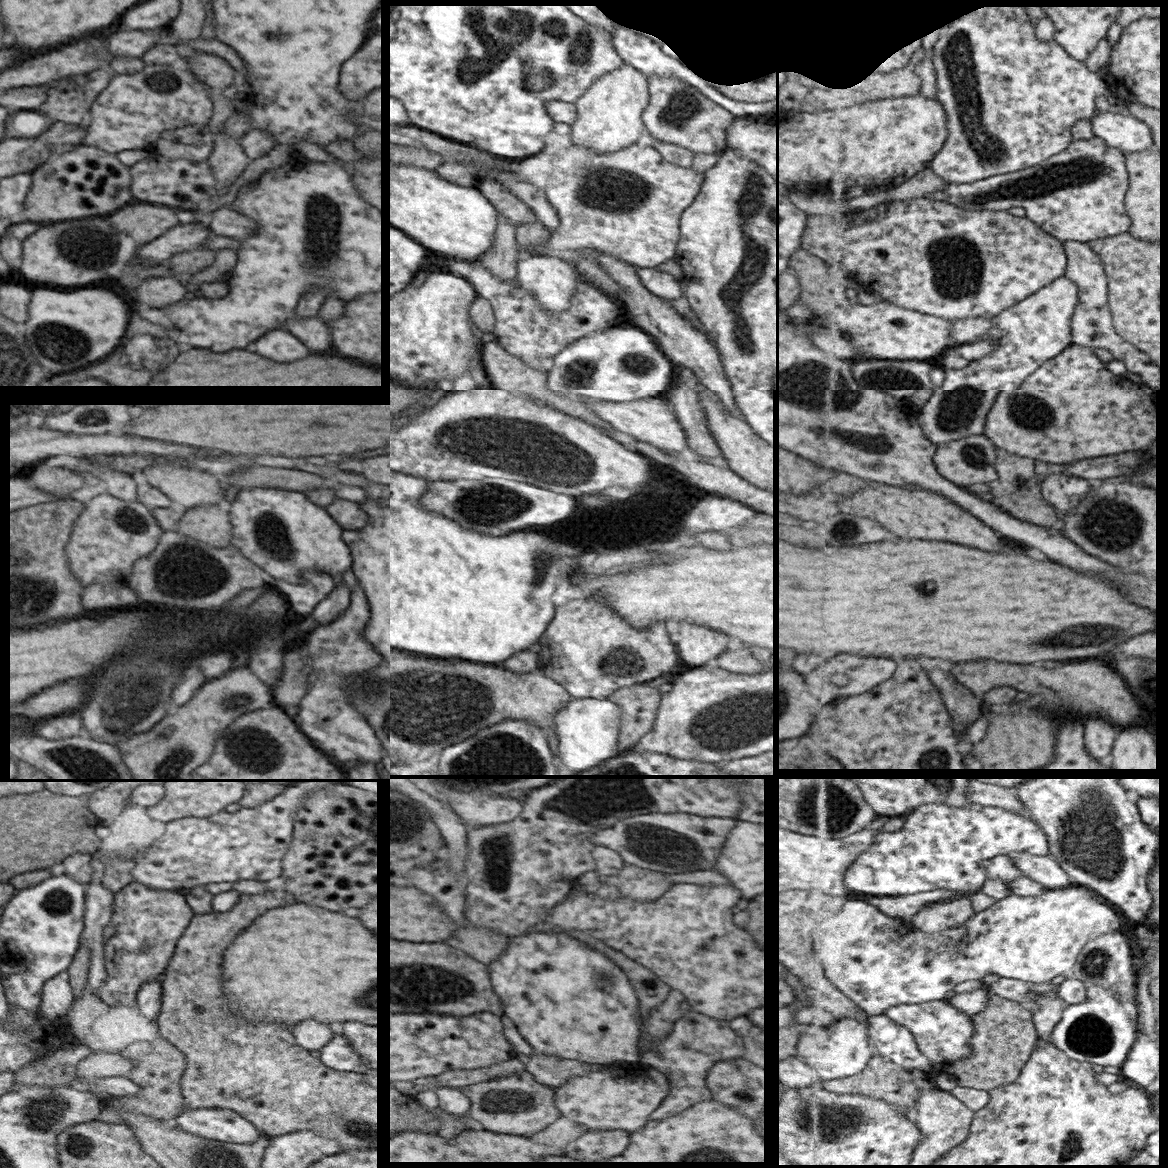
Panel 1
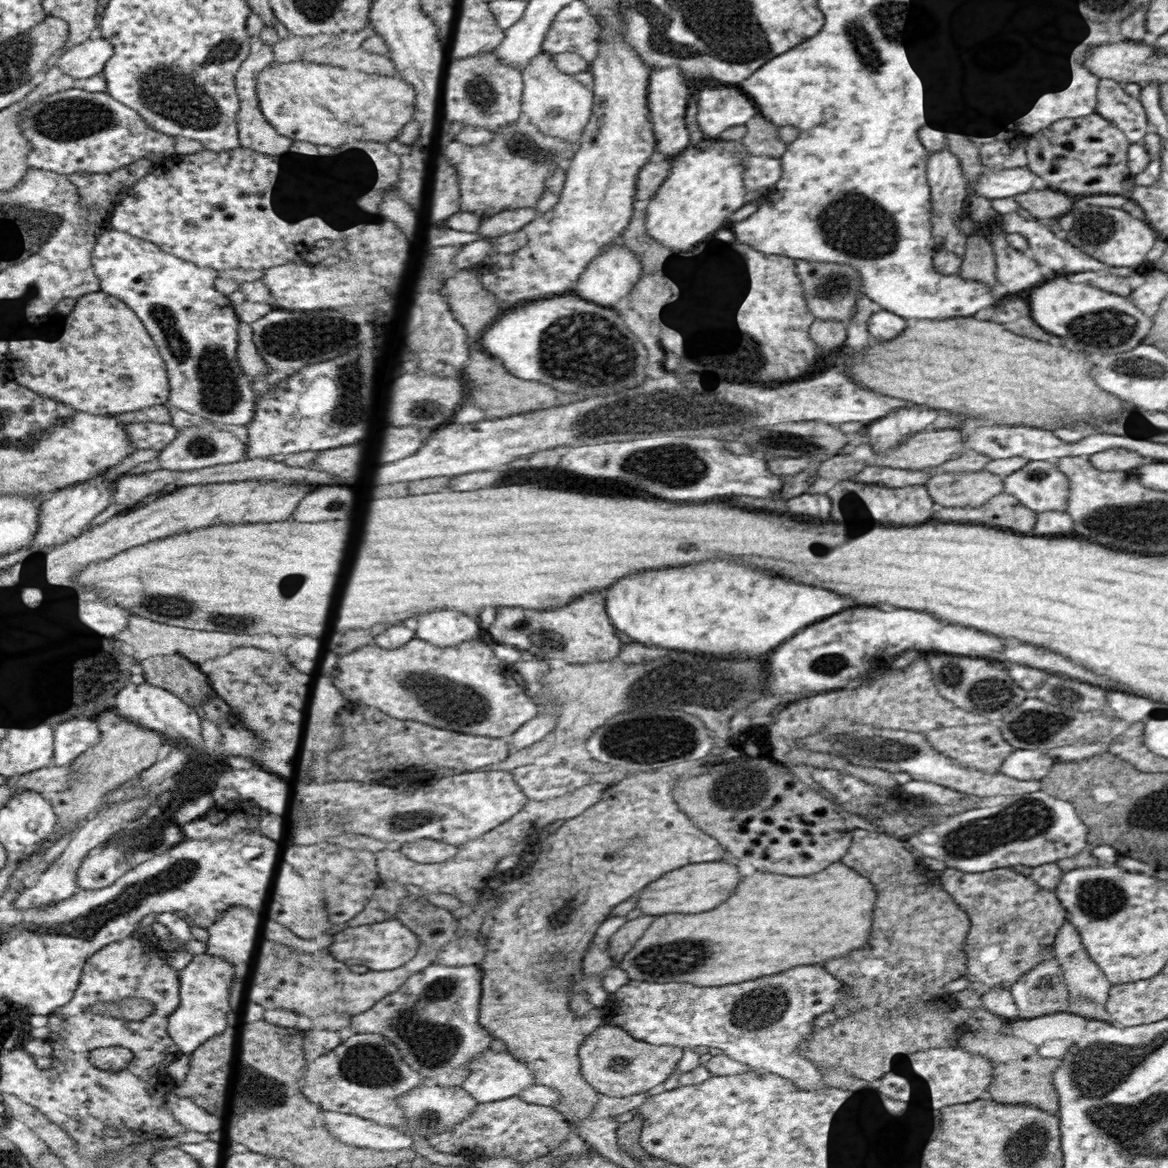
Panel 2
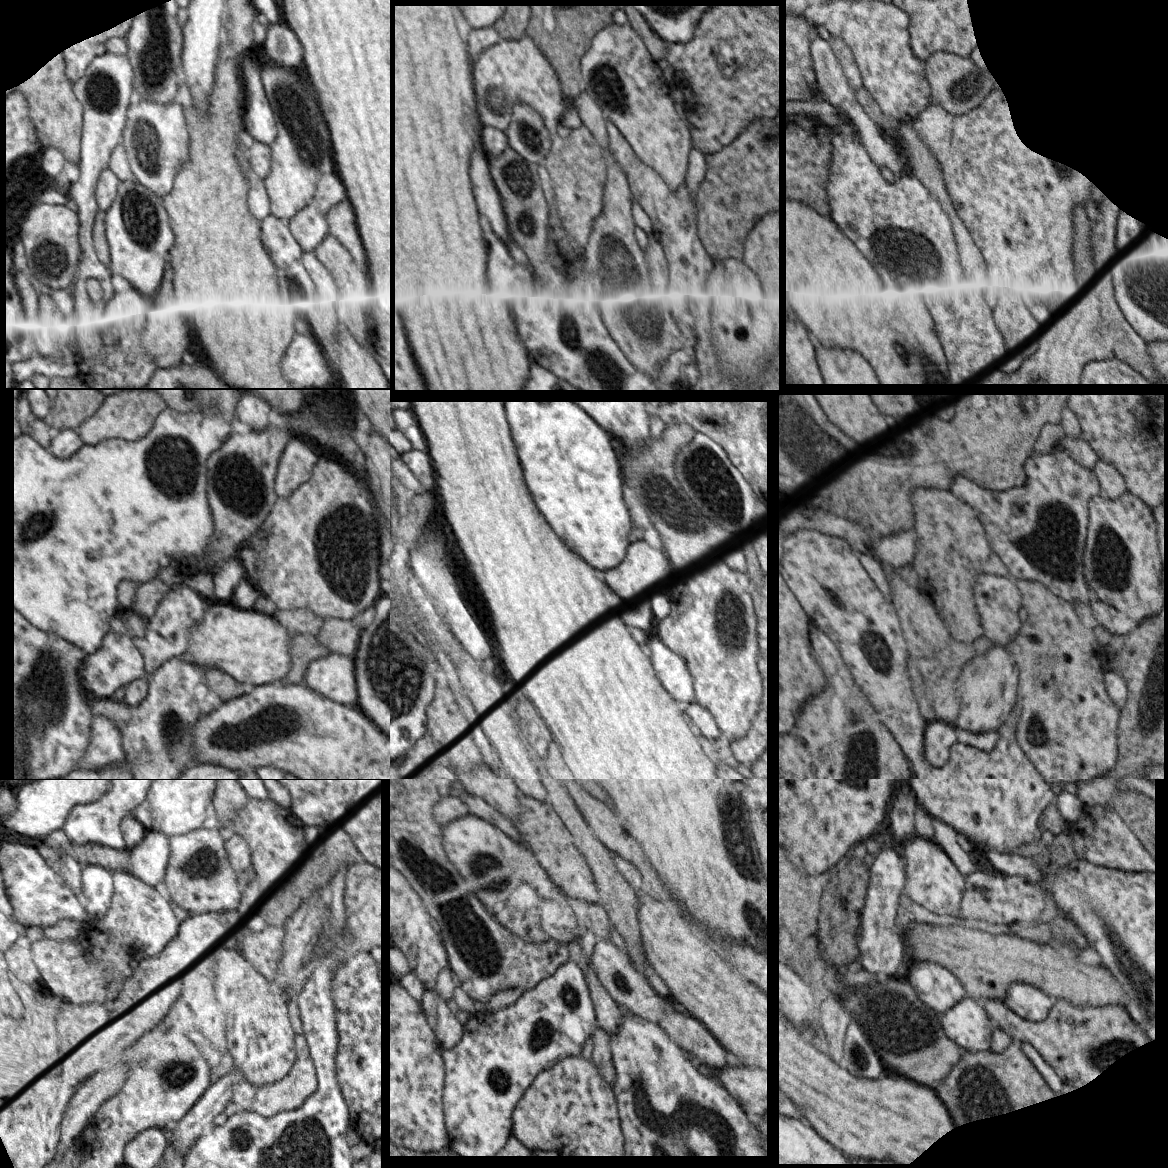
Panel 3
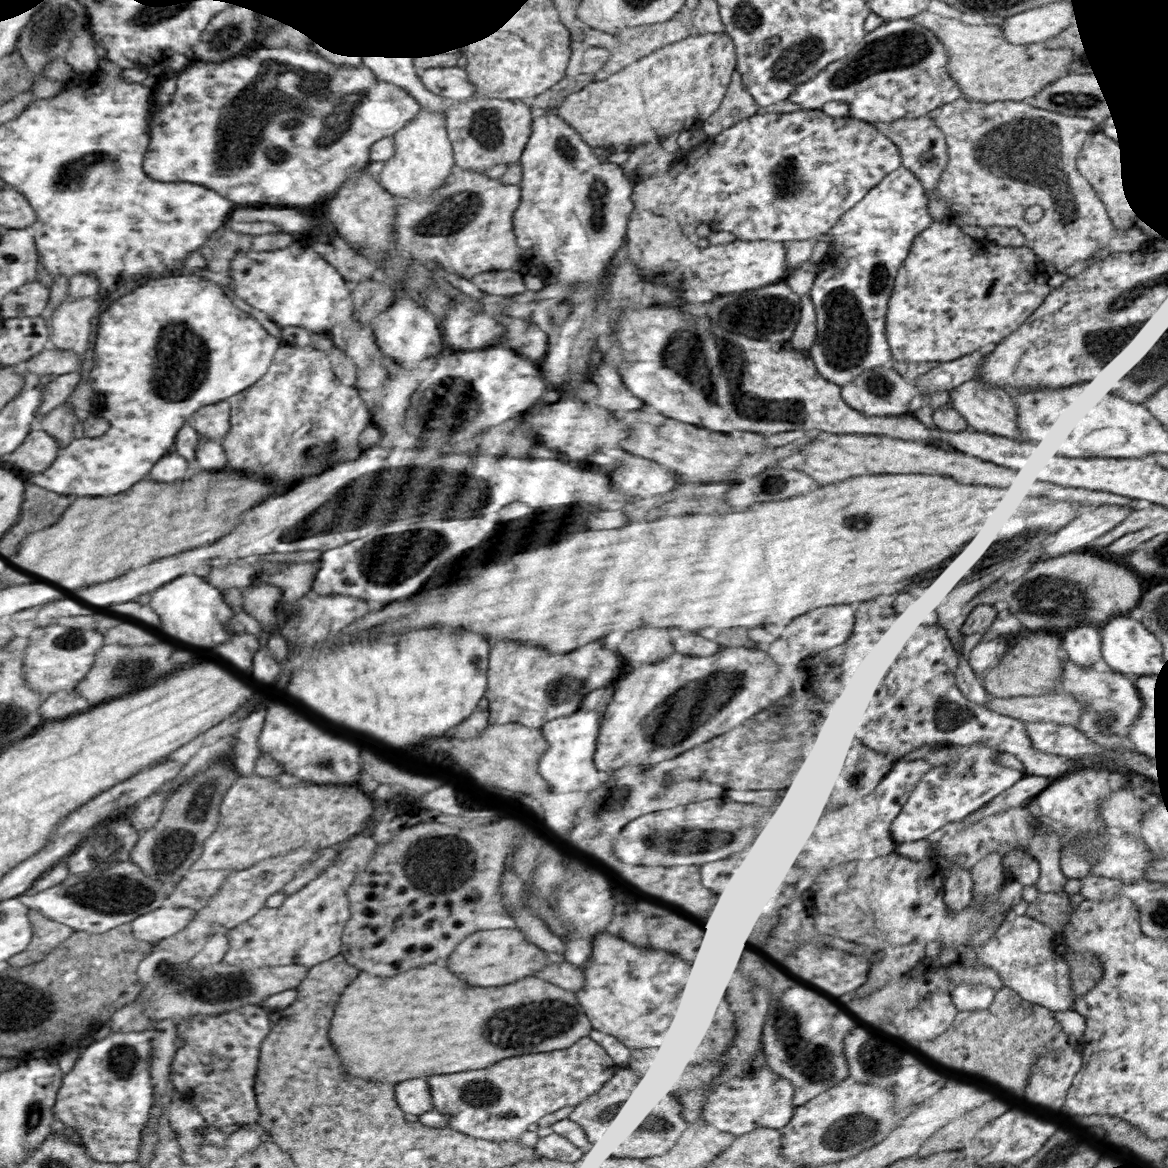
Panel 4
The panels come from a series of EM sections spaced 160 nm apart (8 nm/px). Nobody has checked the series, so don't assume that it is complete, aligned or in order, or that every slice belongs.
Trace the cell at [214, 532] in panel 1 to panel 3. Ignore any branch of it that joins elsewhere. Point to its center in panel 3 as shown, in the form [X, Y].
[338, 259]

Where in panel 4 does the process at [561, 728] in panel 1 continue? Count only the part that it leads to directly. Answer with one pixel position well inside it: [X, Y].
[565, 765]

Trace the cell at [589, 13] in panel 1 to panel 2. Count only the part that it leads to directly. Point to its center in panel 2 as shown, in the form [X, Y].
[524, 41]

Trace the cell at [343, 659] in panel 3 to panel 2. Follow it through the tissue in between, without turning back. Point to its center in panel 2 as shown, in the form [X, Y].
[610, 277]

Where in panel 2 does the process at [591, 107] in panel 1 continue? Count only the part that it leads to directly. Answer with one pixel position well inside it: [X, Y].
[555, 101]

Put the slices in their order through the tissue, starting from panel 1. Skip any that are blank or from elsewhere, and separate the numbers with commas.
1, 4, 2, 3

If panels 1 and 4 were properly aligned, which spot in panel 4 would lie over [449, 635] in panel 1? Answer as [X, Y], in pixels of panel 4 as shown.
[394, 706]

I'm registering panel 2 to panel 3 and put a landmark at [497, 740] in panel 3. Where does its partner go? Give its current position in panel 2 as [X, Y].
[446, 446]

